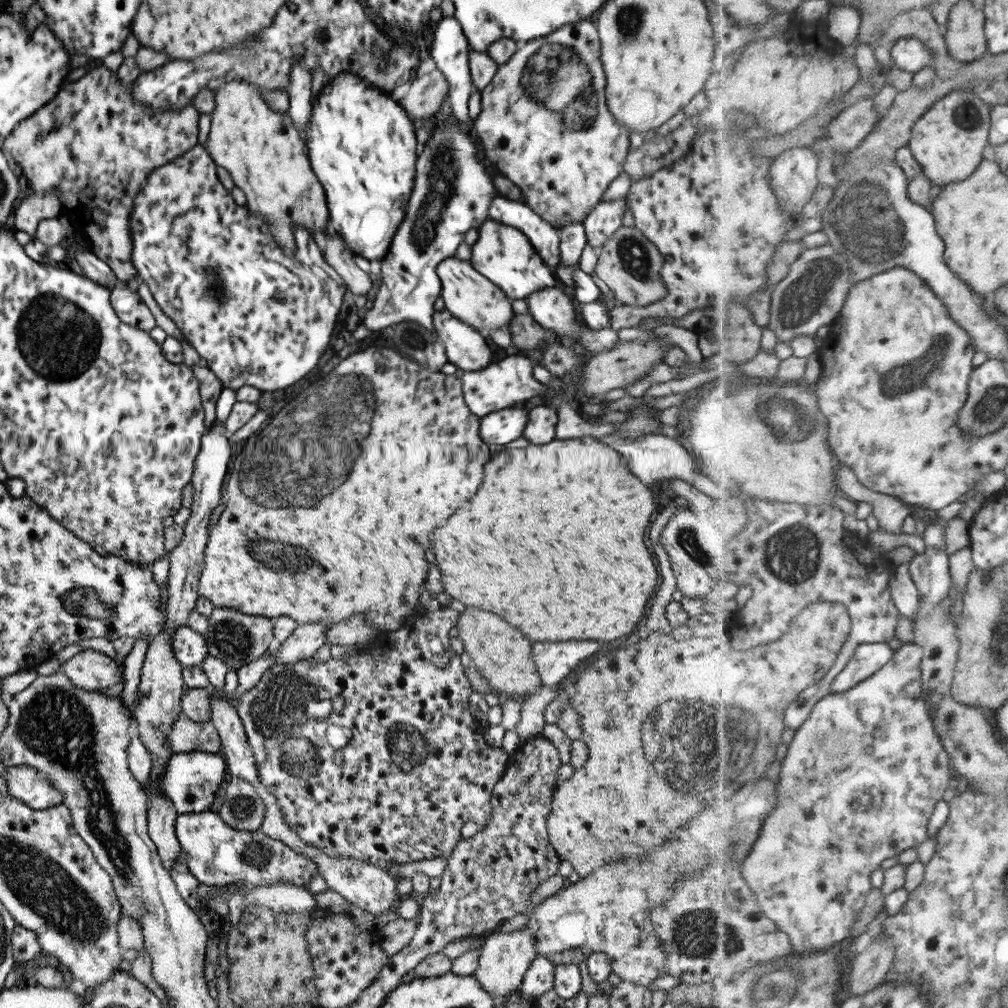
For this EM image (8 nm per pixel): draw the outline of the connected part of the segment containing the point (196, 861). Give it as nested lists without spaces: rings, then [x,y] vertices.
[[[210,810],[176,815],[174,834],[189,872],[207,886],[261,886],[261,883],[273,884],[281,879],[291,885],[307,888],[310,880],[319,876],[317,864],[288,850],[283,842],[265,836],[260,827],[253,832],[233,830]]]

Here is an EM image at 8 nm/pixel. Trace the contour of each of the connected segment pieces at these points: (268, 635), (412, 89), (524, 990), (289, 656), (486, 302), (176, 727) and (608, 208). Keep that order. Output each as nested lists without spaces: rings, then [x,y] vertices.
[[[214,607],[209,614],[208,625],[202,636],[207,644],[209,656],[221,660],[228,669],[237,670],[270,650],[274,644],[272,630],[273,624],[267,618],[242,614],[231,608]]]
[[[433,69],[428,74],[416,77],[409,84],[407,94],[403,98],[399,98],[398,104],[400,108],[406,111],[406,115],[416,124],[425,124],[430,116],[440,110],[440,105],[444,100],[448,99],[449,85],[447,79],[441,74],[441,71]]]
[[[536,956],[527,967],[518,991],[523,996],[535,999],[552,988],[554,966],[545,957]]]
[[[299,625],[292,634],[273,650],[273,664],[295,664],[310,657],[324,644],[329,626]]]
[[[455,256],[443,259],[435,269],[440,280],[440,297],[444,309],[452,317],[471,326],[483,336],[487,336],[499,347],[511,346],[511,334],[507,332],[507,323],[513,315],[511,301],[488,278],[479,274],[469,261],[462,261]]]
[[[179,716],[167,731],[167,744],[173,754],[201,751],[221,756],[220,738],[210,722],[192,722]]]
[[[600,200],[581,220],[587,246],[602,246],[622,225],[625,200]]]

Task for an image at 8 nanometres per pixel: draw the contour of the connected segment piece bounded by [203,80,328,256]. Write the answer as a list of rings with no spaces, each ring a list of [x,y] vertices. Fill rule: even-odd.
[[[223,82],[213,91],[214,110],[211,112],[211,123],[205,145],[203,145],[216,166],[221,166],[233,180],[234,186],[245,195],[244,206],[250,213],[265,220],[270,238],[291,256],[295,252],[294,227],[304,229],[312,236],[313,232],[327,232],[327,207],[323,188],[311,171],[308,157],[303,148],[304,142],[294,130],[293,122],[286,112],[279,114],[270,110],[258,94],[259,87],[249,82]]]

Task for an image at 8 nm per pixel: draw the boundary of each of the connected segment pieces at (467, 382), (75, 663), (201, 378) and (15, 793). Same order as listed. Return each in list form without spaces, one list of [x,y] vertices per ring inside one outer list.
[[[522,353],[512,354],[501,359],[500,362],[497,360],[497,364],[489,363],[485,368],[476,372],[462,371],[450,362],[445,362],[438,371],[447,376],[455,373],[460,376],[464,403],[471,414],[482,417],[505,407],[518,406],[522,401],[532,397],[538,402],[545,403],[553,395],[546,385],[540,384],[532,377],[531,371],[533,364],[536,363],[536,356],[537,354],[531,356]]]
[[[85,650],[62,664],[63,674],[69,682],[89,692],[106,691],[109,686],[123,682],[123,667],[105,654]]]
[[[198,362],[191,366],[192,374],[197,379],[199,389],[199,399],[201,399],[201,408],[204,414],[205,428],[211,426],[215,418],[215,401],[219,397],[219,393],[223,386],[217,380],[207,367],[201,367]]]
[[[19,765],[4,767],[1,774],[5,786],[13,798],[33,810],[41,810],[63,802],[59,790],[51,786],[51,780],[33,767]]]

